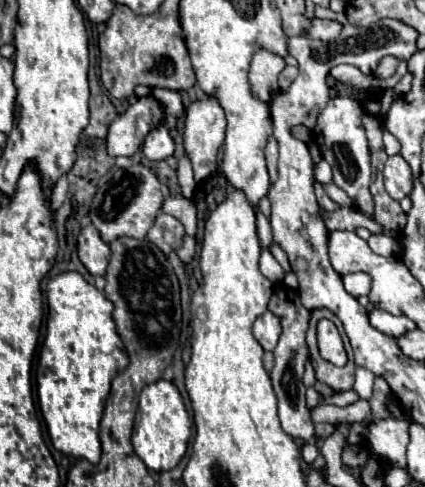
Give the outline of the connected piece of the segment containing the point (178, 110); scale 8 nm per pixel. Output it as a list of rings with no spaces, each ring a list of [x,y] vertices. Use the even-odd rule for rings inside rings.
[[[153,90],[153,96],[161,102],[163,110],[175,118],[181,118],[185,114],[185,106],[183,106],[183,100],[181,100],[181,94],[175,92],[175,90]]]

